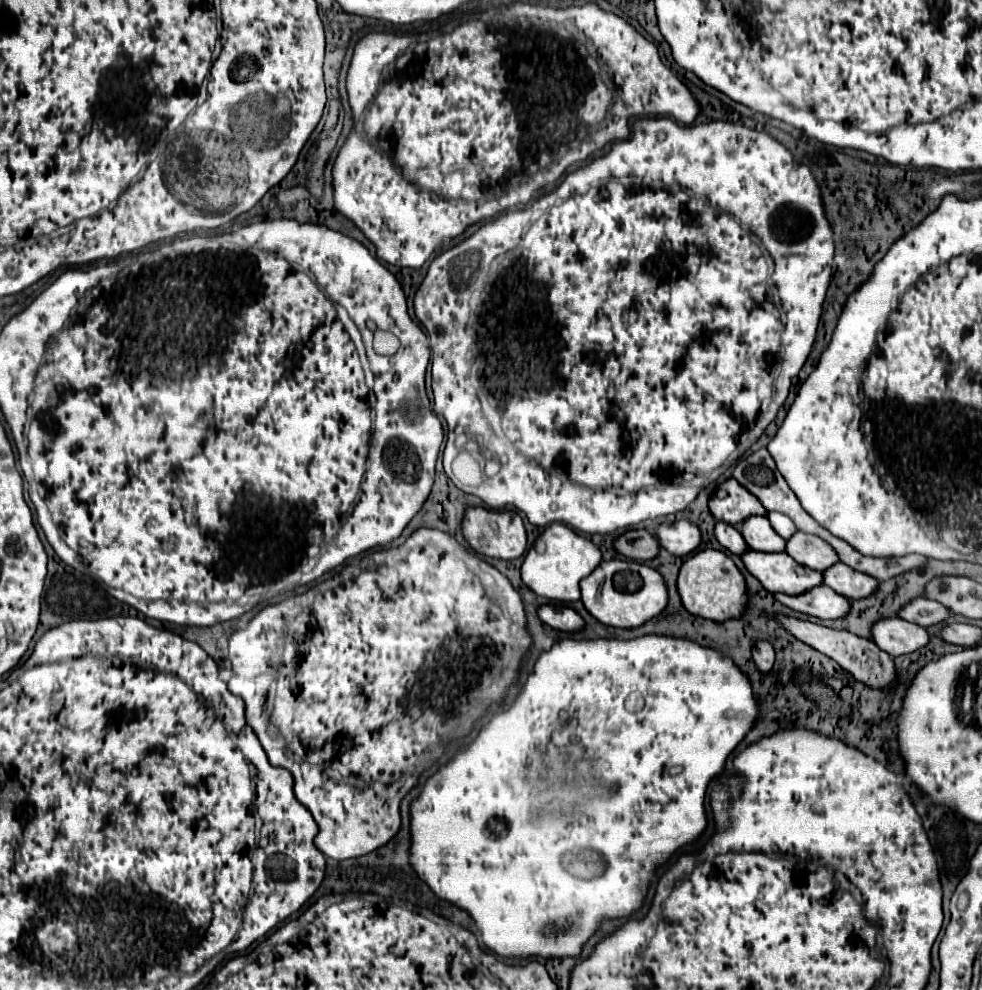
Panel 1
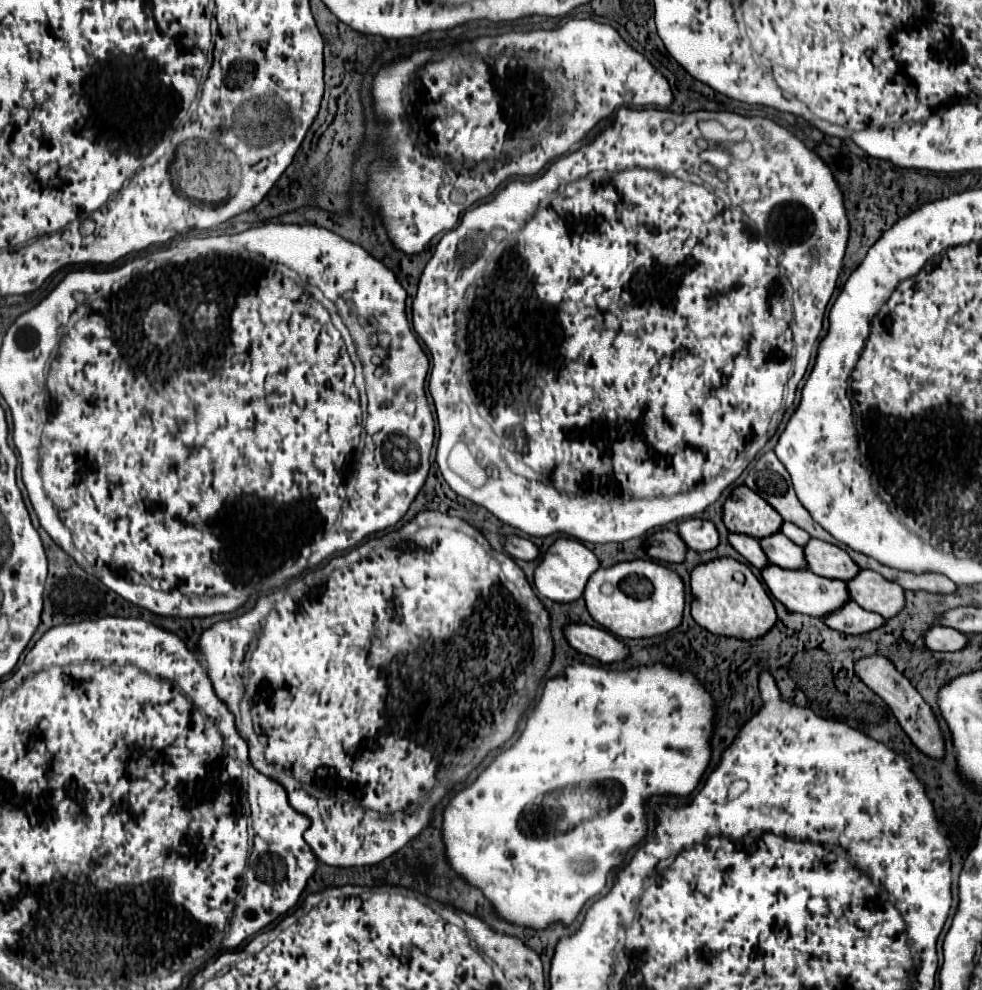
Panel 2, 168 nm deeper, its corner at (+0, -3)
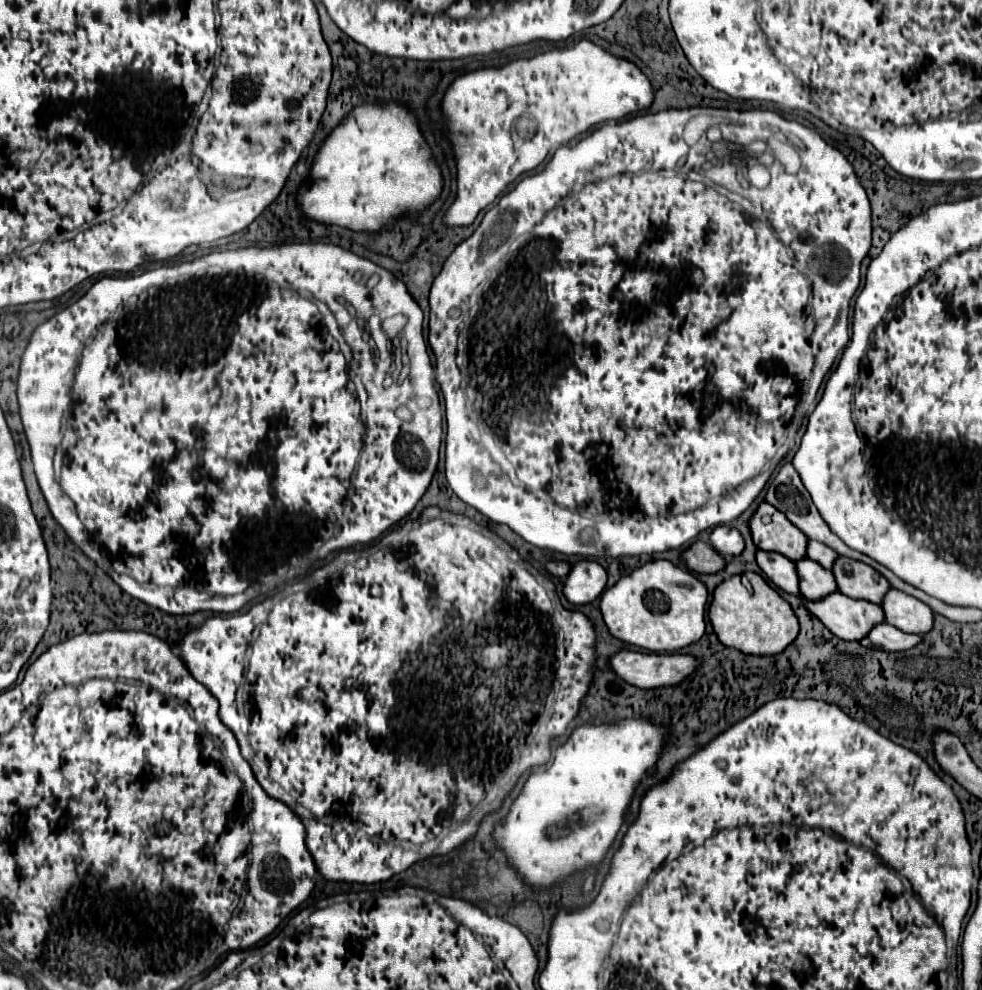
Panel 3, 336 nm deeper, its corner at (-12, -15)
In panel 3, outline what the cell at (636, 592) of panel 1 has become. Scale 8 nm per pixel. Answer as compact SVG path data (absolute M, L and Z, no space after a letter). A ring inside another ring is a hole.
M652 560L608 588L600 610L614 638L650 652L676 652L702 638L706 630L706 602L708 588L690 570L670 560Z

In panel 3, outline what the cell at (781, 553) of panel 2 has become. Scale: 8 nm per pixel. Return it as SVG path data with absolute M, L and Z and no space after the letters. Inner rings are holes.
M808 558L796 564L798 564L798 576L800 576L800 594L806 600L822 600L822 596L838 592L832 572L826 572L820 564Z

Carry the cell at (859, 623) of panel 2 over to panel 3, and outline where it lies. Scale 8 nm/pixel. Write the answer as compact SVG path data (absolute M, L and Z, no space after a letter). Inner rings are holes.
M884 622L884 624L874 626L872 632L860 644L866 648L874 648L874 650L882 648L888 652L900 652L900 650L910 650L920 642L922 642L922 636L902 632L902 630Z

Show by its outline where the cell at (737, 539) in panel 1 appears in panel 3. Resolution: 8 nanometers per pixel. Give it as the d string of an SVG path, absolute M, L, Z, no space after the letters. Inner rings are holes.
M758 550L756 554L758 566L762 568L762 572L784 592L800 596L800 588L798 588L798 572L796 572L796 564L792 560L786 560L786 556L776 554L776 552L762 552Z

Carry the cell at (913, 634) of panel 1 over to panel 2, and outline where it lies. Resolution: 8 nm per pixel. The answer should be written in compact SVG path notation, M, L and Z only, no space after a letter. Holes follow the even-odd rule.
M932 626L926 630L924 646L932 652L946 652L946 650L960 650L966 644L966 636L954 628Z

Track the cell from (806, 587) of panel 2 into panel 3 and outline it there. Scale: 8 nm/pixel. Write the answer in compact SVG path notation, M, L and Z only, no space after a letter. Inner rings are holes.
M834 592L818 602L804 600L804 604L834 636L848 642L860 642L876 624L884 622L884 610L878 604L854 600L840 592Z

